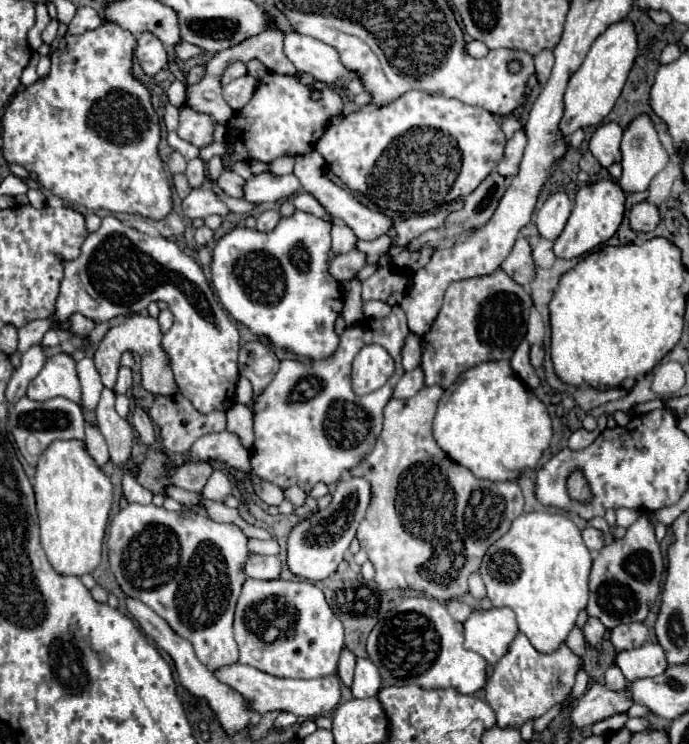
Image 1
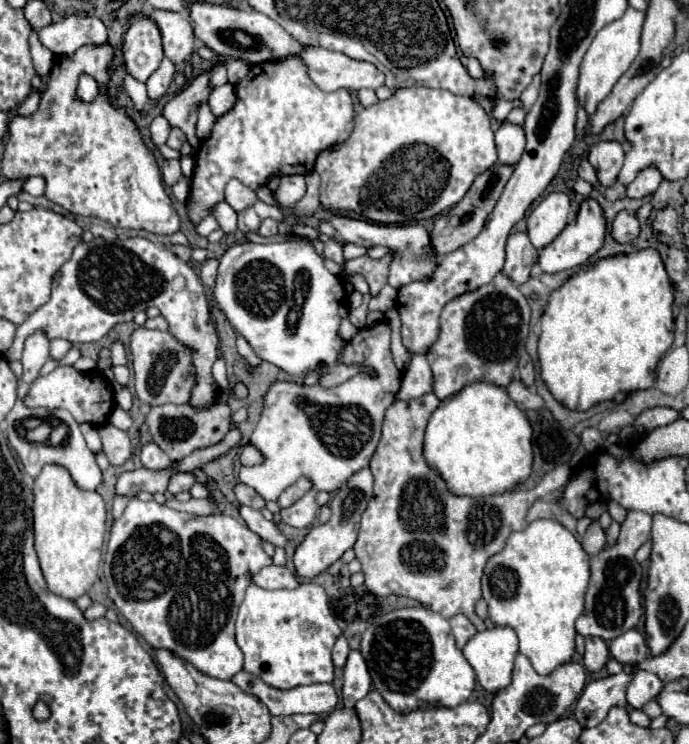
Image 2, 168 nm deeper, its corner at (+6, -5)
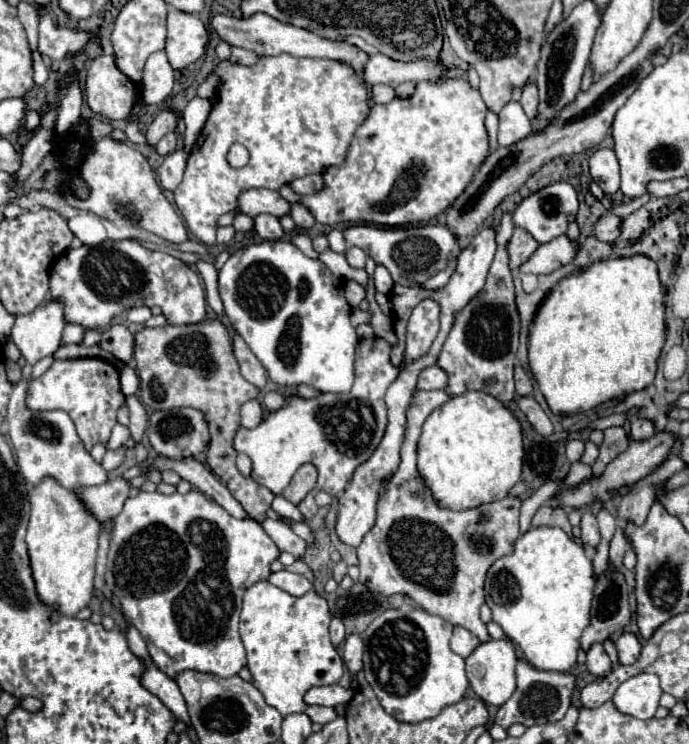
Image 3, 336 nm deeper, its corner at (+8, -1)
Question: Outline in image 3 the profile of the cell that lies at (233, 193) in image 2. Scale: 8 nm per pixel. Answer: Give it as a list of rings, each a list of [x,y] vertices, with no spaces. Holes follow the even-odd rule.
[[[244,189],[238,195],[238,209],[248,217],[256,217],[260,213],[282,217],[290,211],[290,203],[272,189]]]

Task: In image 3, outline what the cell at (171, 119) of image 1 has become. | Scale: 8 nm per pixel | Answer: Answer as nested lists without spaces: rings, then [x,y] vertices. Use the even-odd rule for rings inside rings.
[[[128,123],[128,125],[126,125],[126,137],[128,137],[128,141],[138,143],[138,145],[146,143],[146,135],[140,133],[140,129],[138,129],[136,123]]]

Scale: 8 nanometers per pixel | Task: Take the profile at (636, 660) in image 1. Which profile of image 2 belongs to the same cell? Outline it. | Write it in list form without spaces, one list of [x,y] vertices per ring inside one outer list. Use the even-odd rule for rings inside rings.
[[[630,667],[630,671],[634,673],[634,679],[628,685],[626,701],[630,707],[642,709],[648,701],[652,701],[660,695],[660,689],[664,687],[664,683],[650,671],[640,671],[636,667]]]

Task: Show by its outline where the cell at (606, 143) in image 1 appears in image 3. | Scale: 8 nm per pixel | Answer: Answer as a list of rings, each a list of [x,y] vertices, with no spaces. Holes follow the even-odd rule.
[[[604,147],[590,155],[590,175],[600,185],[604,193],[616,193],[620,189],[620,173],[618,159],[614,149]]]

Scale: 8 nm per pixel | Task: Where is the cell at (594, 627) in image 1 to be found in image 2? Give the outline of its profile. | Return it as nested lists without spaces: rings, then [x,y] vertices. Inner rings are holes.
[[[586,637],[584,665],[588,671],[600,671],[608,661],[608,647],[600,637]]]

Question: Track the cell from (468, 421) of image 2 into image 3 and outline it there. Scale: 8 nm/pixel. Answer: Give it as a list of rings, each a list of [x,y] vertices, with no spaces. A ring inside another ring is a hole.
[[[466,391],[458,397],[450,397],[442,407],[434,409],[424,421],[422,435],[418,441],[418,471],[426,485],[434,493],[434,499],[446,509],[472,509],[474,505],[490,503],[508,495],[518,483],[522,473],[524,443],[522,427],[516,415],[496,397],[484,391]]]

